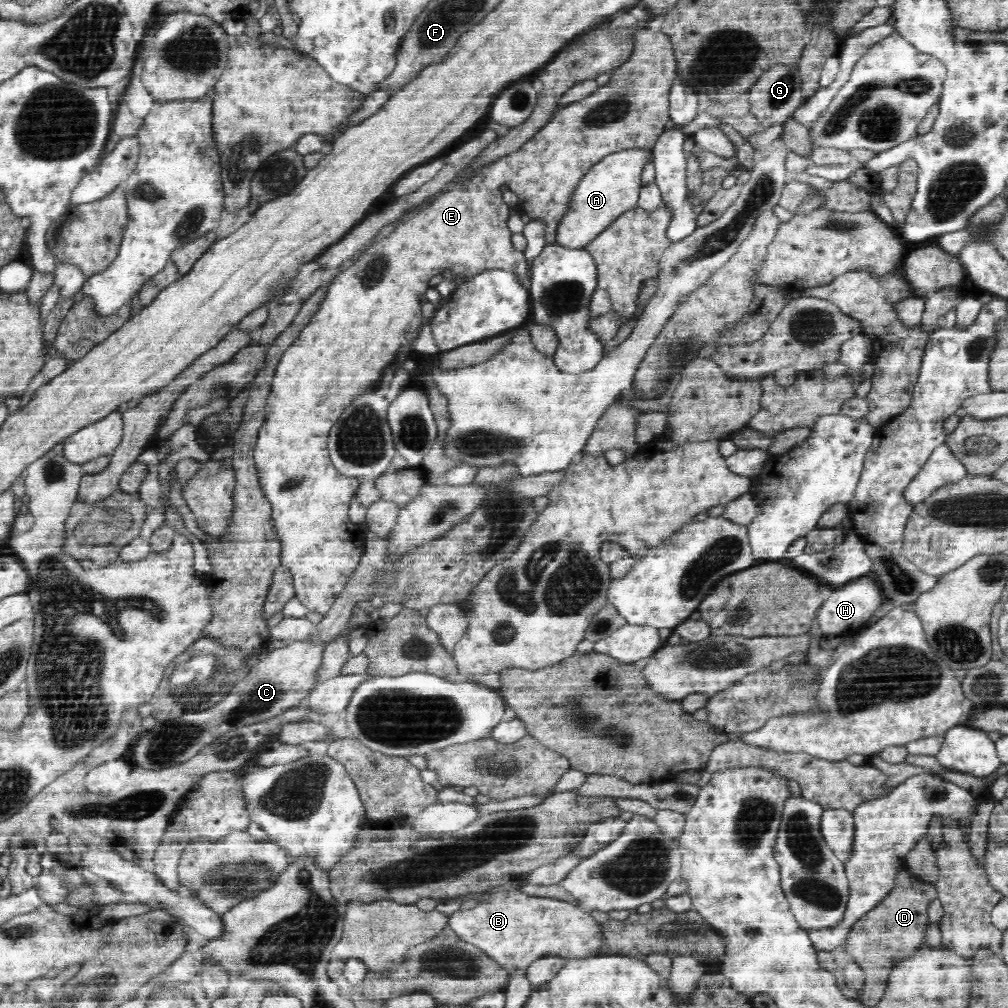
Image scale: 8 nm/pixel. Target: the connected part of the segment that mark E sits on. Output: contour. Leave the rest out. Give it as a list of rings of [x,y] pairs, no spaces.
[[[644,26],[643,29],[636,29],[633,32],[633,49],[628,60],[624,64],[620,64],[618,68],[611,72],[610,80],[604,86],[598,87],[590,95],[567,104],[561,108],[550,120],[540,128],[534,136],[525,142],[519,149],[510,152],[508,156],[501,157],[500,160],[493,161],[492,164],[485,165],[484,168],[478,168],[476,172],[470,177],[464,177],[457,184],[450,183],[444,194],[438,195],[430,205],[420,208],[416,214],[412,214],[412,218],[396,224],[391,233],[376,238],[366,248],[358,254],[351,263],[347,264],[347,268],[340,271],[334,277],[331,284],[328,286],[328,292],[325,293],[324,300],[320,302],[320,308],[312,316],[312,320],[304,326],[304,330],[300,332],[300,336],[293,341],[292,346],[284,352],[284,356],[280,359],[278,368],[273,376],[272,390],[269,392],[267,406],[266,406],[266,421],[259,431],[258,441],[253,456],[256,460],[256,469],[258,469],[258,477],[260,477],[260,486],[266,500],[271,504],[272,516],[274,526],[281,543],[281,564],[291,570],[293,576],[293,583],[295,586],[295,597],[306,606],[310,612],[318,612],[322,616],[326,616],[330,610],[330,606],[334,604],[336,596],[344,590],[344,586],[348,584],[350,576],[359,565],[361,554],[363,553],[364,534],[360,532],[359,524],[354,524],[348,517],[348,508],[350,500],[359,486],[356,477],[346,477],[340,475],[337,469],[331,462],[329,452],[324,452],[324,448],[328,445],[328,436],[332,431],[334,424],[342,417],[344,410],[348,408],[348,404],[356,400],[356,396],[360,396],[360,392],[364,392],[362,388],[374,386],[376,380],[380,380],[380,376],[384,374],[384,368],[388,364],[392,364],[392,360],[398,358],[398,349],[401,346],[412,347],[414,338],[418,336],[418,330],[422,326],[422,312],[420,312],[420,296],[430,288],[430,278],[436,274],[442,274],[445,271],[452,271],[456,275],[462,275],[464,279],[470,279],[471,276],[478,275],[479,272],[489,271],[492,269],[502,269],[512,271],[520,281],[522,287],[529,290],[531,280],[527,272],[527,260],[523,252],[516,250],[512,244],[512,232],[508,228],[508,216],[510,207],[504,203],[502,186],[508,186],[509,190],[515,192],[519,197],[519,205],[525,214],[531,220],[538,220],[544,223],[545,238],[548,243],[554,243],[556,240],[556,232],[558,224],[560,224],[561,217],[564,216],[565,209],[568,208],[570,198],[576,192],[576,186],[580,182],[580,178],[584,176],[592,165],[600,162],[602,158],[614,152],[620,152],[626,149],[640,149],[642,151],[652,151],[659,136],[666,131],[666,122],[669,119],[669,94],[674,78],[677,76],[677,63],[674,55],[673,44],[670,37],[662,31],[653,32],[651,29]]]

